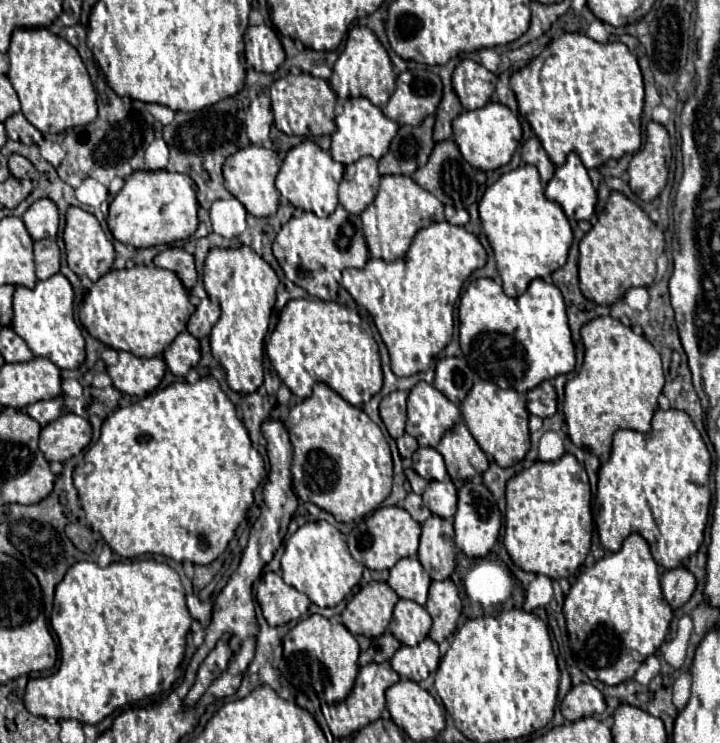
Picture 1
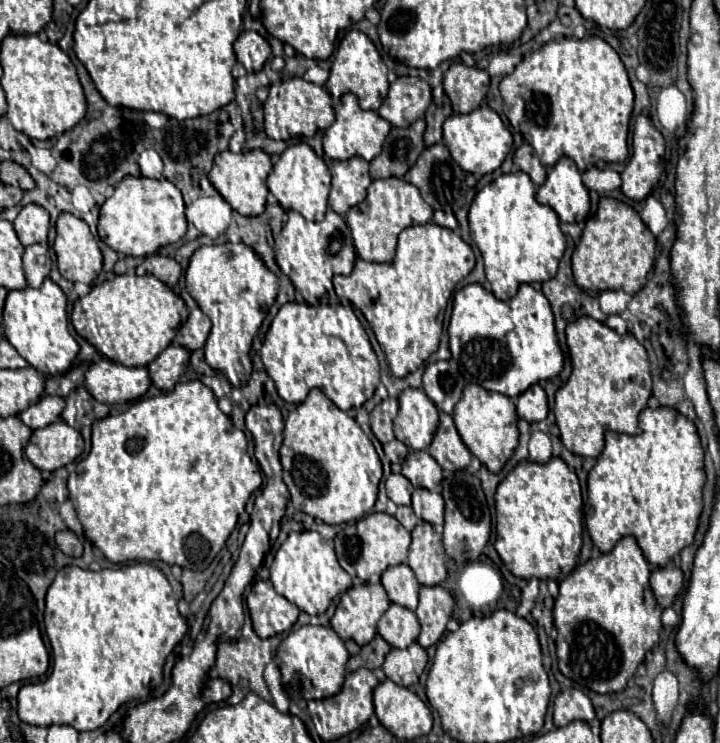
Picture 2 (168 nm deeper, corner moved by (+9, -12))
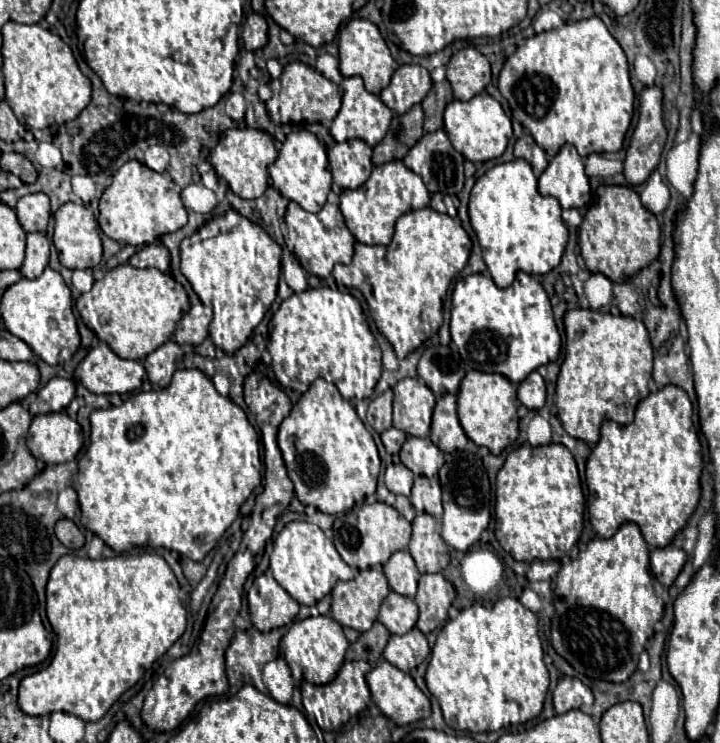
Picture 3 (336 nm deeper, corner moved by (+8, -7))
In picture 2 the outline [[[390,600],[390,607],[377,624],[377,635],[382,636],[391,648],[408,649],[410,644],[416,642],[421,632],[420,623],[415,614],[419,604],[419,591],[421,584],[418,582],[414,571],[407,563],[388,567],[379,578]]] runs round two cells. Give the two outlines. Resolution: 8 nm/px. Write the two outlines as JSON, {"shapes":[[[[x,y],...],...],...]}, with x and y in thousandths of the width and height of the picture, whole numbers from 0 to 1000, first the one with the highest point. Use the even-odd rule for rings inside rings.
{"shapes":[[[[565,758],[539,763],[531,771],[526,782],[531,785],[542,812],[553,813],[569,822],[578,821],[582,813],[585,786]]],[[[542,812],[542,817],[524,840],[524,855],[531,856],[543,872],[567,873],[585,851],[576,822]]]]}

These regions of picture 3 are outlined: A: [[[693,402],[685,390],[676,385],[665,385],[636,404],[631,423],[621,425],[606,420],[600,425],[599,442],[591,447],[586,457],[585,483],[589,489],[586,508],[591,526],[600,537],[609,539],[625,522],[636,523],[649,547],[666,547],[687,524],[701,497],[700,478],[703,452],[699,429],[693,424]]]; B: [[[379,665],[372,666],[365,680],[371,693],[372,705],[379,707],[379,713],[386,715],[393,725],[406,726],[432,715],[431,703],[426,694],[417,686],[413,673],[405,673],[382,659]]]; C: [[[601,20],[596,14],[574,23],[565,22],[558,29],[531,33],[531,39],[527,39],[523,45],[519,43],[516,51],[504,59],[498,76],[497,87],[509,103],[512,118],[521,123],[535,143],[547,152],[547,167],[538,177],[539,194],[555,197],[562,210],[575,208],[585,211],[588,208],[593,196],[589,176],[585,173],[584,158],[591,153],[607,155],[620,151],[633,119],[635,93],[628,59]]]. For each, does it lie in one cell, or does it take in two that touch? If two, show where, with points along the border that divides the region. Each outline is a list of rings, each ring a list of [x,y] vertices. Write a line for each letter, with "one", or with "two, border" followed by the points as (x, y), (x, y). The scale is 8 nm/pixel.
A: one
B: one
C: two, border (583, 158), (572, 144), (566, 143), (549, 159)

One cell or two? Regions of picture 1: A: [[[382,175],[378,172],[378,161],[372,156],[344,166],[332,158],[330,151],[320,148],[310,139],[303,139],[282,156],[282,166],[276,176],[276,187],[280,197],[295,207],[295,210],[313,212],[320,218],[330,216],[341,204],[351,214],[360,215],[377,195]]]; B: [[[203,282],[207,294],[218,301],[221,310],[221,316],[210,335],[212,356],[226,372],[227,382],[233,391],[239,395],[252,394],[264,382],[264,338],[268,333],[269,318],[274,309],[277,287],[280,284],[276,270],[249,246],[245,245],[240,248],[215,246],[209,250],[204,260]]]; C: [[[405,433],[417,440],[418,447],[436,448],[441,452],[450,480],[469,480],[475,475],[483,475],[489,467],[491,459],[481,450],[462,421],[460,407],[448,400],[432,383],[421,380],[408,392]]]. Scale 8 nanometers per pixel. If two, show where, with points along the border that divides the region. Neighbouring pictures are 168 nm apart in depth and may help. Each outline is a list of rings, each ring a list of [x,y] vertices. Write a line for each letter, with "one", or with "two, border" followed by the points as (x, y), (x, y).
A: two, border (344, 166), (342, 178), (337, 186), (337, 201), (339, 203)
B: one
C: two, border (461, 421), (451, 427), (440, 438), (436, 447)

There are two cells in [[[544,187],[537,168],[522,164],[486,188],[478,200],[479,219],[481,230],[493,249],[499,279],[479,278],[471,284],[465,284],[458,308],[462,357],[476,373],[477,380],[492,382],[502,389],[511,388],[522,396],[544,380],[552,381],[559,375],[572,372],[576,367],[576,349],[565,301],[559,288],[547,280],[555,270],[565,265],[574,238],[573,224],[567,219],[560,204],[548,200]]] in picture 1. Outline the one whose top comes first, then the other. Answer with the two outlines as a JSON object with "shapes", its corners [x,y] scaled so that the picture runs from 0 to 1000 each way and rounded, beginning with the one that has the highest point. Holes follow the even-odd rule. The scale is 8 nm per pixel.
{"shapes":[[[[725,221],[675,253],[665,273],[668,310],[685,335],[701,397],[719,401],[743,374],[760,376],[785,357],[796,326],[796,301],[782,280],[757,264],[746,226]]],[[[665,374],[646,382],[639,397],[636,415],[638,460],[642,480],[661,502],[663,511],[690,517],[693,522],[717,526],[729,533],[731,528],[753,517],[756,511],[767,513],[776,505],[786,505],[800,494],[800,474],[789,436],[785,405],[776,388],[765,378],[743,374],[728,396],[719,401],[701,397],[696,380],[690,376]]]]}

